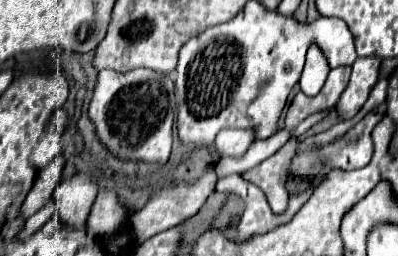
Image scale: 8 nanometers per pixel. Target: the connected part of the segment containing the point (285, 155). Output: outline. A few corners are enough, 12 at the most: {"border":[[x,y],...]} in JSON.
{"border":[[291,137],[275,155],[243,173],[269,199],[287,207],[287,171],[295,157]]}

